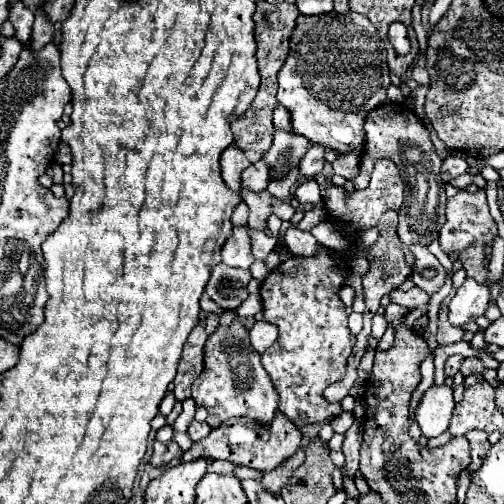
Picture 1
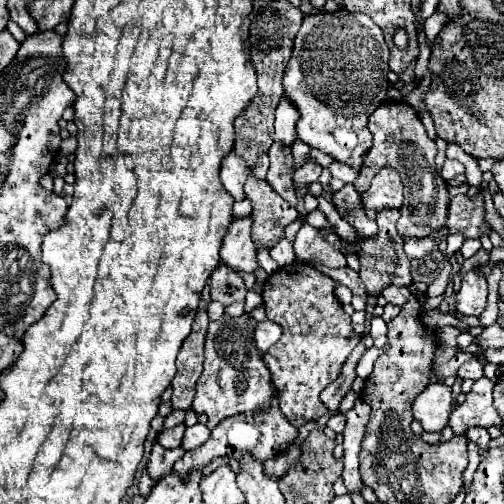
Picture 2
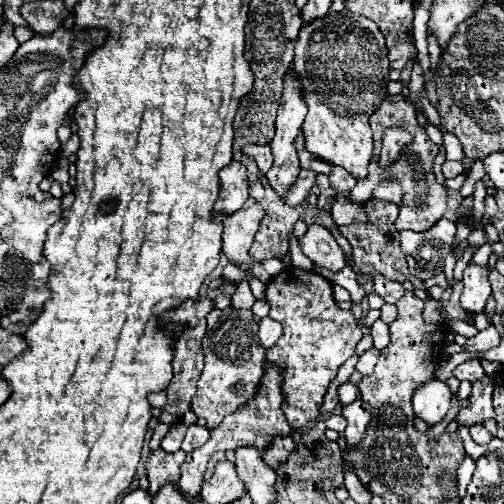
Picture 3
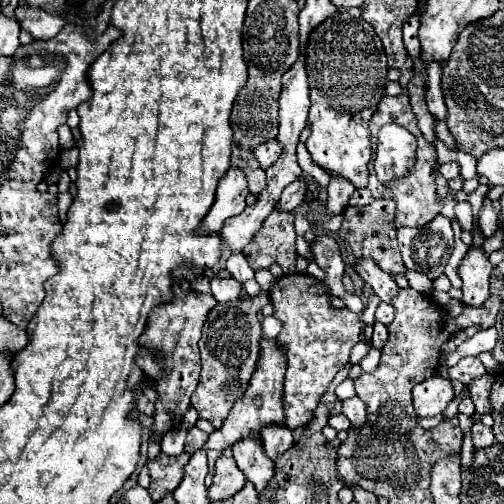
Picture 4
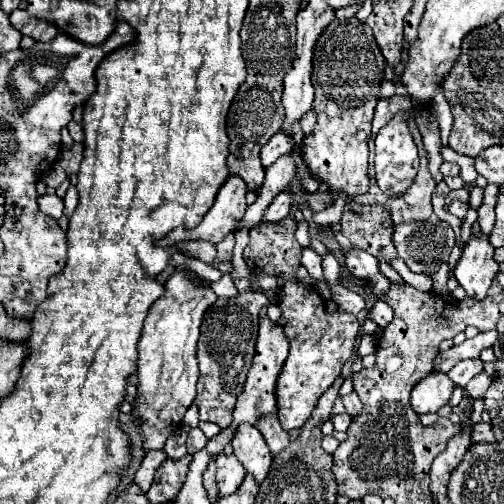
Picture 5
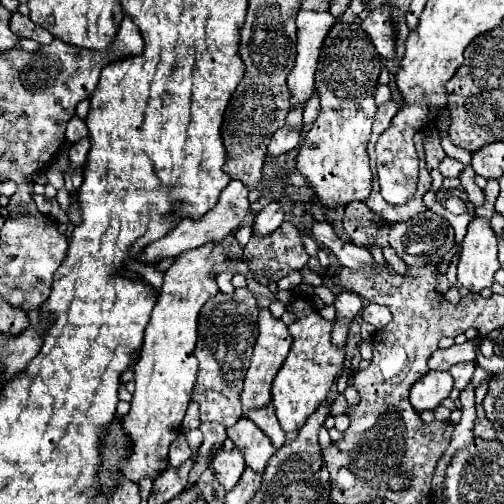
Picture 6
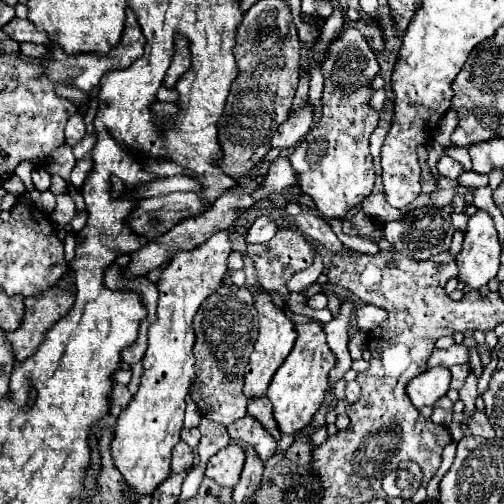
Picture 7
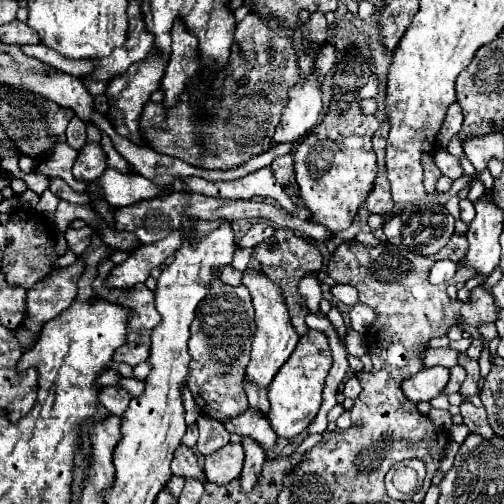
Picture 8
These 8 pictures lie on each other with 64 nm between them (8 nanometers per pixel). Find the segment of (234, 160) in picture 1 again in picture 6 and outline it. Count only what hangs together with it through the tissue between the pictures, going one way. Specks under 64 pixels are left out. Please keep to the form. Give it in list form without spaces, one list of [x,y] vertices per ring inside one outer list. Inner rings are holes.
[[[232,180],[228,184],[228,188],[224,188],[224,192],[220,194],[218,204],[210,212],[206,212],[200,220],[188,220],[188,218],[180,220],[180,224],[176,228],[172,228],[172,232],[168,232],[168,236],[162,236],[160,240],[148,244],[144,248],[144,252],[140,254],[138,262],[142,262],[142,264],[156,264],[160,260],[174,258],[174,256],[178,256],[184,250],[198,248],[198,246],[202,246],[202,244],[206,244],[210,240],[220,242],[220,240],[224,240],[232,230],[236,230],[244,222],[248,210],[250,210],[250,202],[248,202],[248,190],[246,190],[246,186],[240,180]]]

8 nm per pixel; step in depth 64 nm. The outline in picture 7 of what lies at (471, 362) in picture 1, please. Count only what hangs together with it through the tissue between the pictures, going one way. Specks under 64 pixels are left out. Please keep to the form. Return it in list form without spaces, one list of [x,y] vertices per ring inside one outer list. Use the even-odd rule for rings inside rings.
[[[468,364],[452,366],[452,368],[450,368],[450,372],[452,372],[452,382],[450,382],[450,388],[452,388],[452,390],[460,390],[460,388],[464,386],[466,376],[470,374],[470,366],[468,366]]]

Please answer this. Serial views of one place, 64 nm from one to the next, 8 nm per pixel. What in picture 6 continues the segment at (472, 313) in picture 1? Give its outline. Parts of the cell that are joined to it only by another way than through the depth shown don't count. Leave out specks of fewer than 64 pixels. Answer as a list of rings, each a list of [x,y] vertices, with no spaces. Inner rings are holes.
[[[476,216],[462,240],[462,254],[458,260],[458,282],[470,292],[490,288],[494,274],[500,268],[496,234],[486,218]]]

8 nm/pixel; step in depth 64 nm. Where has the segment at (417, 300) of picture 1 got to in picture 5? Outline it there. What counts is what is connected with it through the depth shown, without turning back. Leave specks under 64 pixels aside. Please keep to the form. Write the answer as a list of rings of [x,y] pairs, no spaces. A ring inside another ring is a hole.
[[[350,248],[344,252],[346,258],[346,268],[360,278],[368,278],[374,284],[376,292],[386,292],[388,290],[388,278],[378,270],[378,260],[374,256],[368,256],[368,252],[360,252],[356,248]]]

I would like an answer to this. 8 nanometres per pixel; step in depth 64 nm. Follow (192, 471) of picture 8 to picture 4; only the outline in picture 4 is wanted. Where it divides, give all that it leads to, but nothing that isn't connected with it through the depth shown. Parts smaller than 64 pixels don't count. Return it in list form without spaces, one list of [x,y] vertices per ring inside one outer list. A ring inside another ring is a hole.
[[[182,426],[174,428],[168,432],[168,436],[162,438],[162,452],[170,456],[178,456],[184,452],[184,440],[186,440],[186,430]]]

